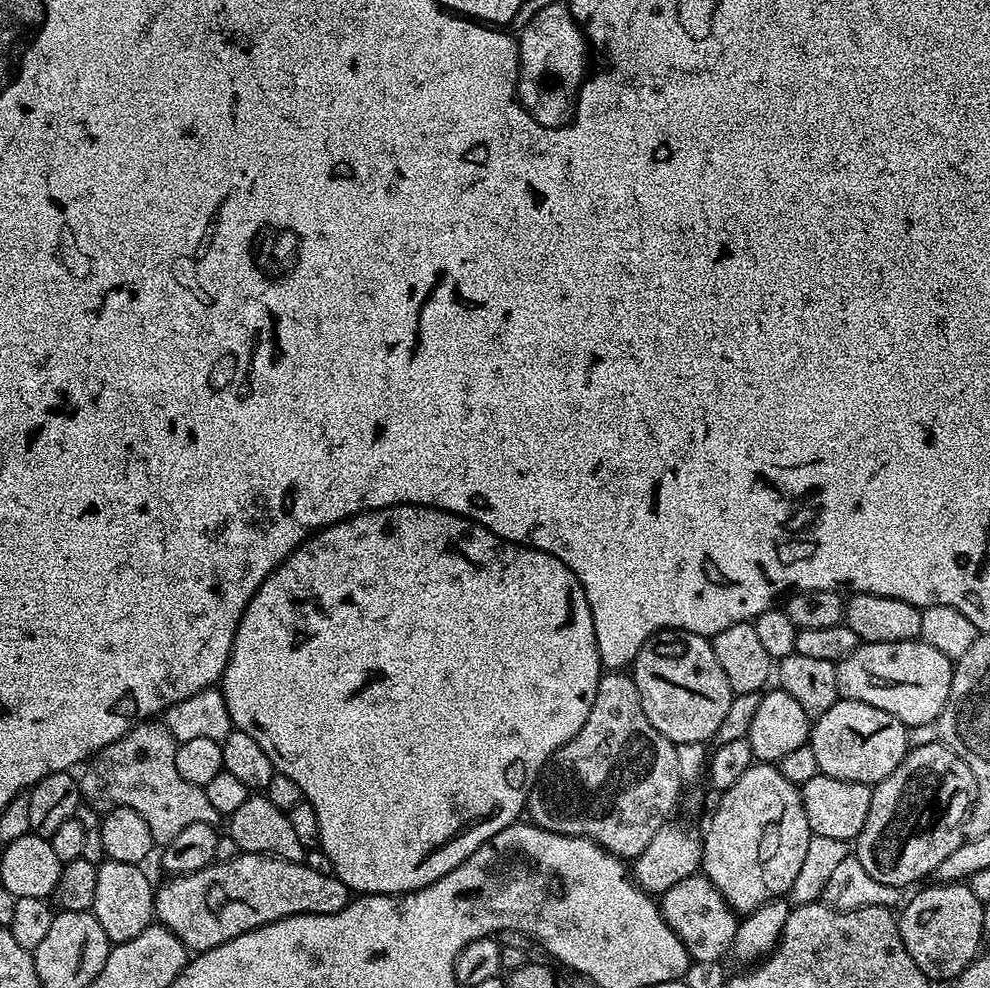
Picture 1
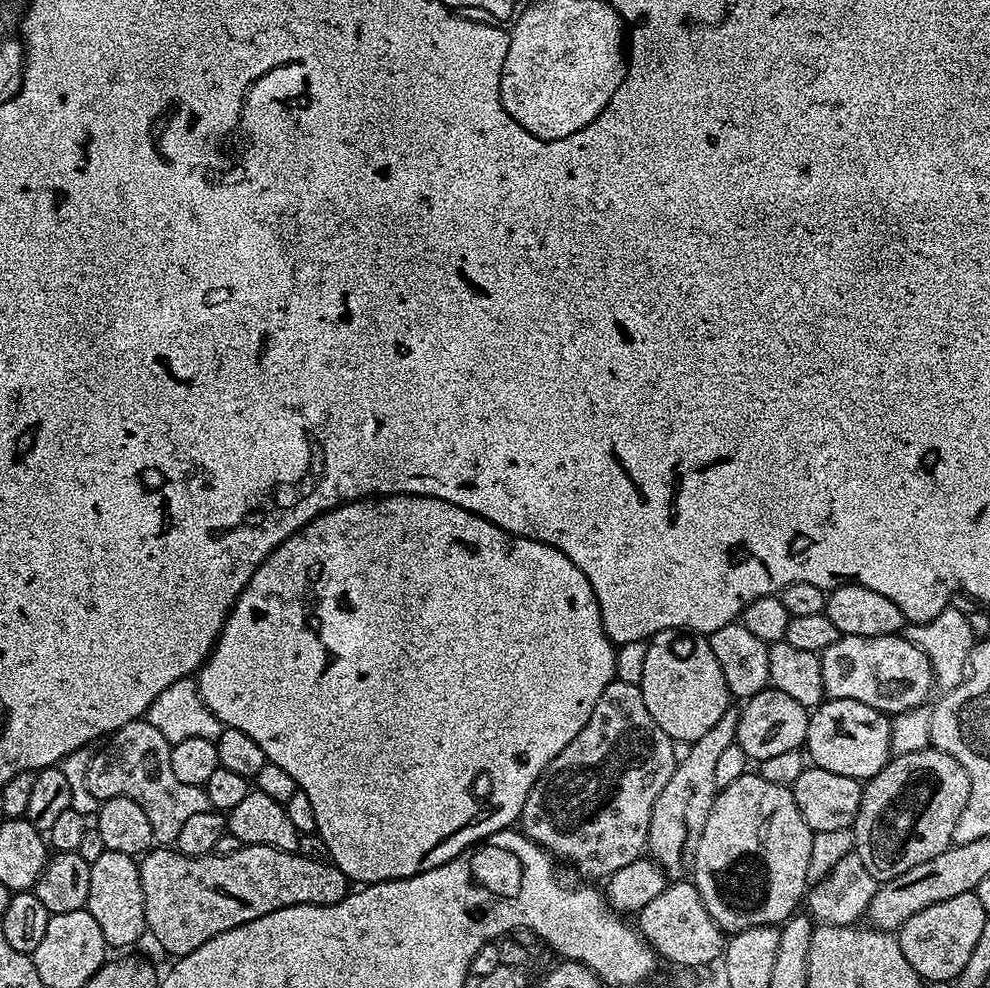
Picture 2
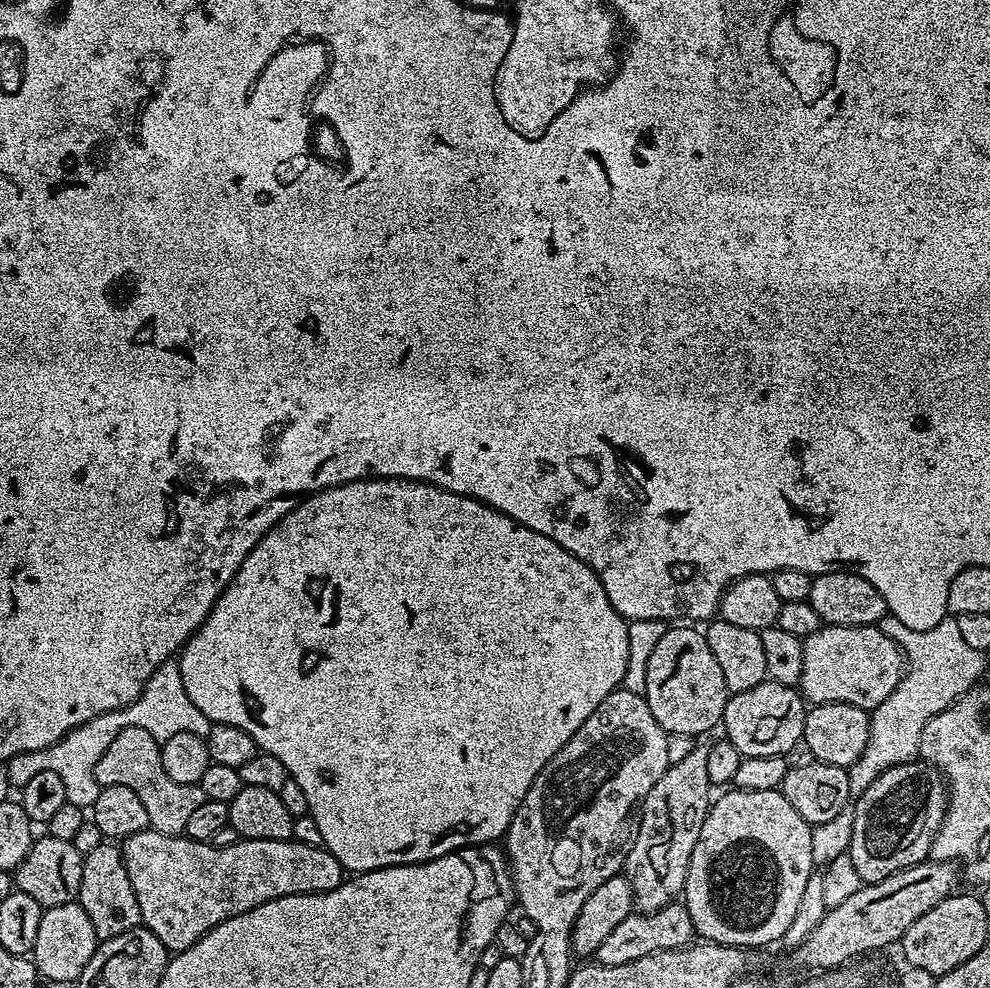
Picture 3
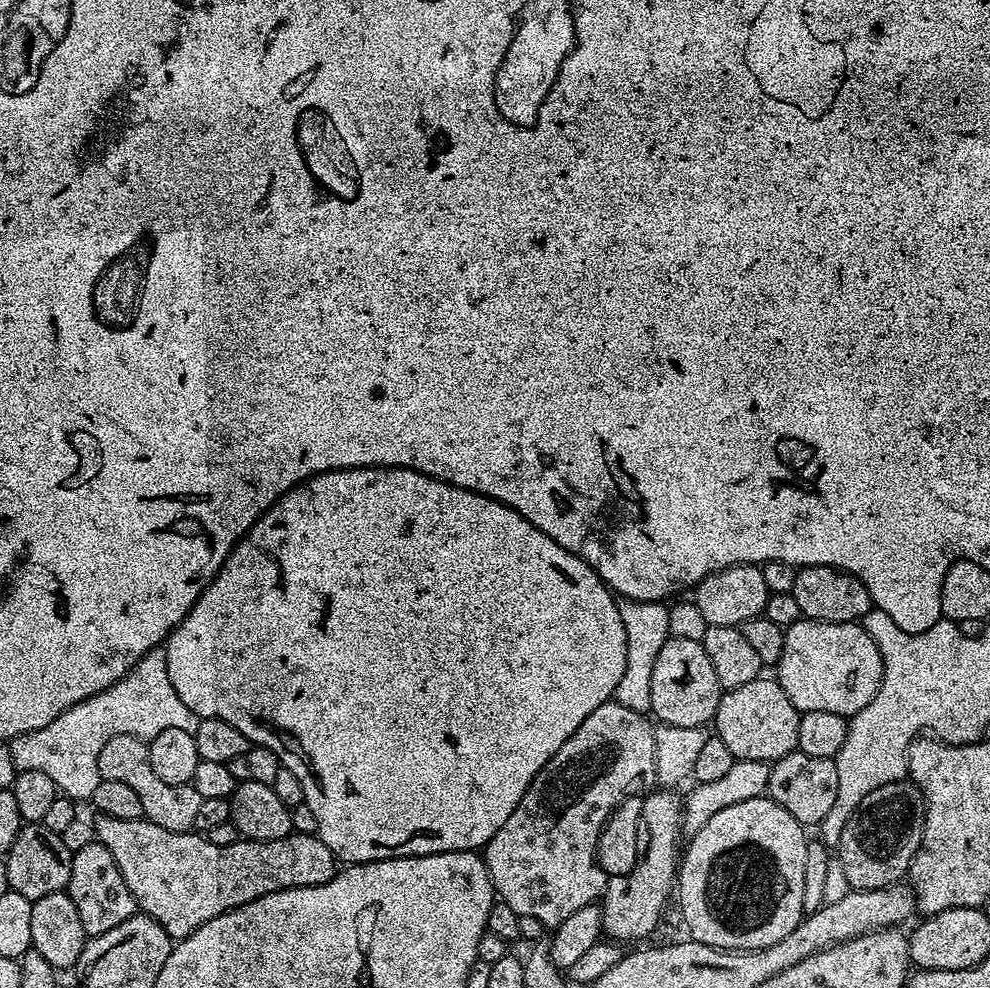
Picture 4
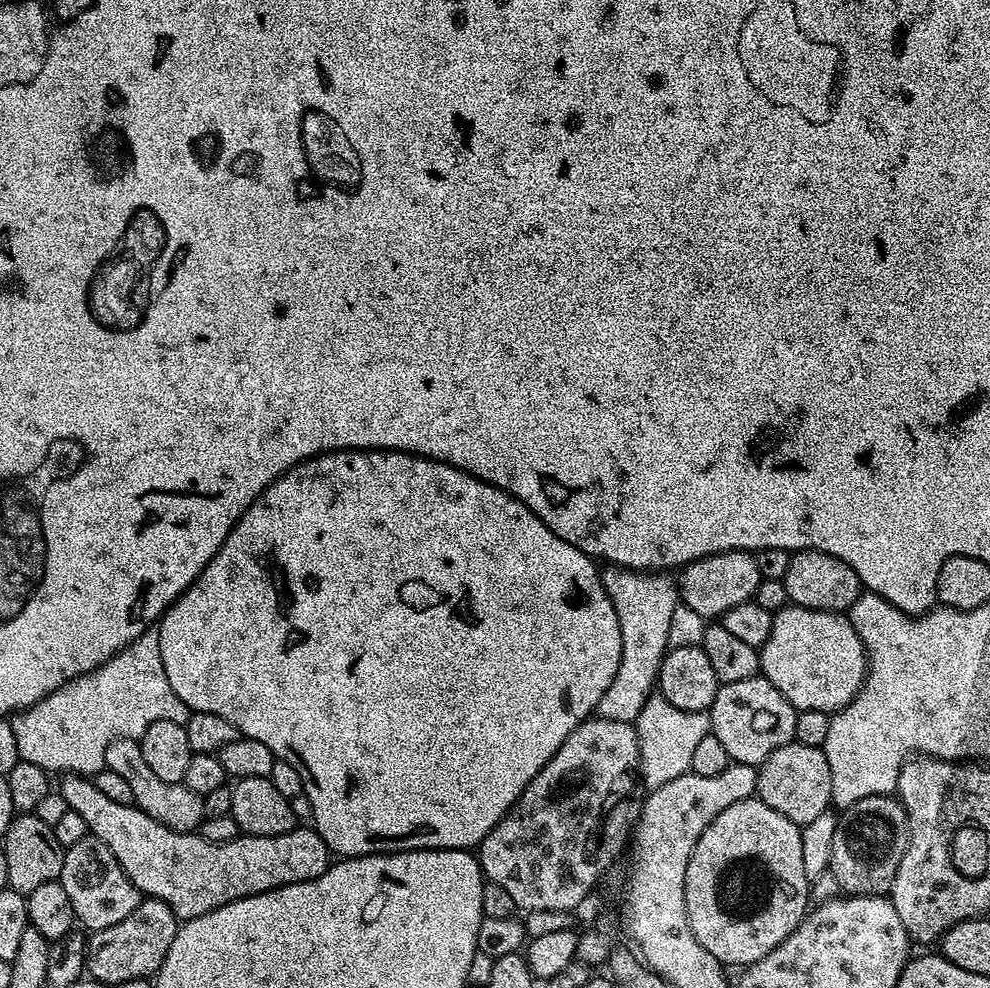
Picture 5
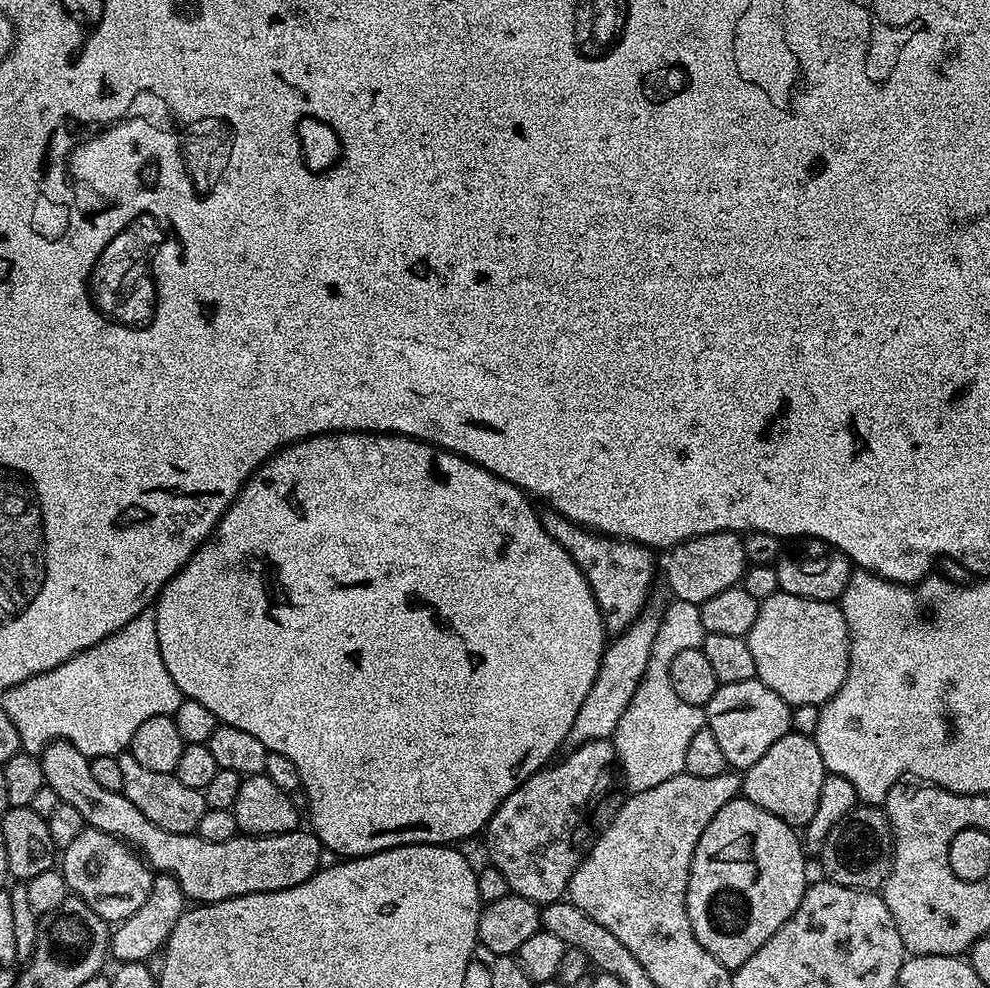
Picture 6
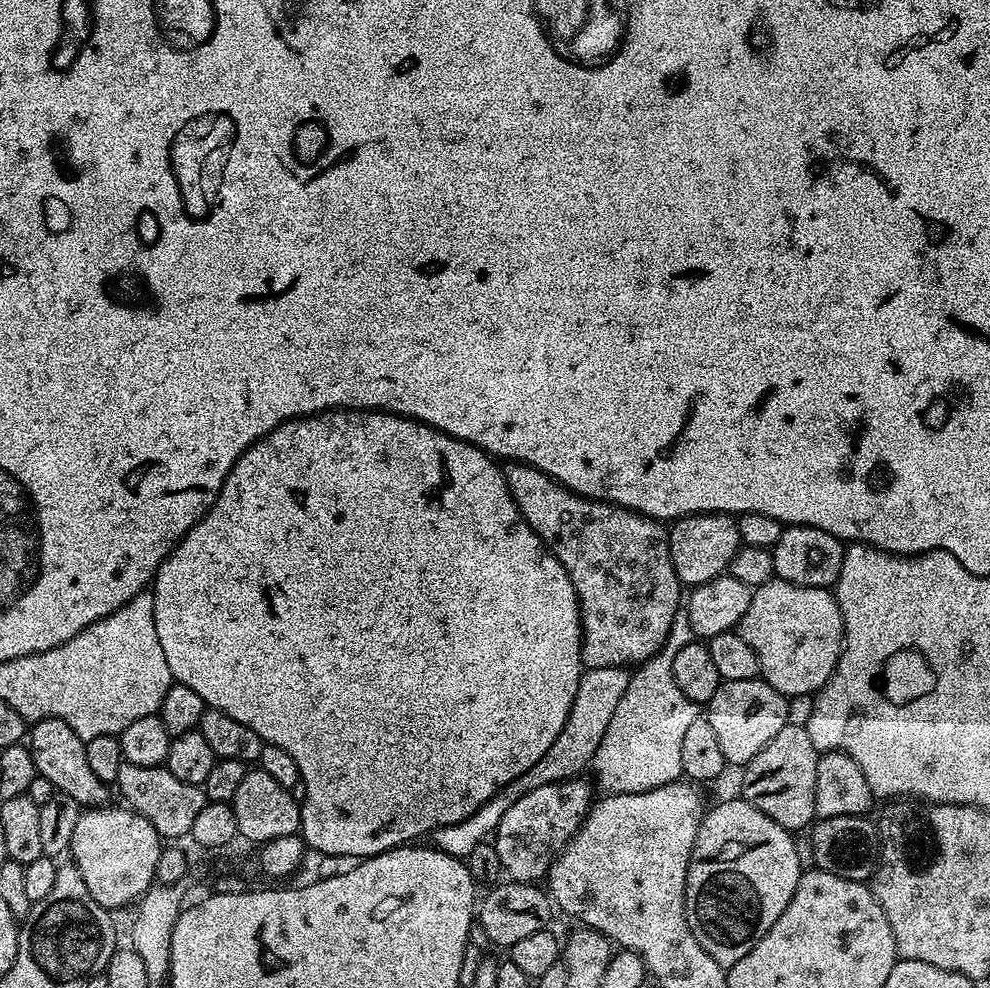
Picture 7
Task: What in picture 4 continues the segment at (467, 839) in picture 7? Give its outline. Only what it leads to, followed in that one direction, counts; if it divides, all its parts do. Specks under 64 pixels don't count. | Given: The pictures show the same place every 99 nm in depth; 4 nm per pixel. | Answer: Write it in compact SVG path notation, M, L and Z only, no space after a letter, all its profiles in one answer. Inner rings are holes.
M624 600L620 604L622 626L626 626L626 674L622 674L622 682L618 682L615 703L626 706L635 712L647 713L652 707L650 702L650 677L654 675L654 658L658 658L658 650L670 638L668 623L669 605L658 600Z

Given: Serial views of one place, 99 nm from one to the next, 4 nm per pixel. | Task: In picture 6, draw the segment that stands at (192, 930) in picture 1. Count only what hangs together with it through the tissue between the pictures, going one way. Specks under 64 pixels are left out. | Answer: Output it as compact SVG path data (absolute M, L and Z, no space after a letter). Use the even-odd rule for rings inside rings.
M52 740L38 756L45 785L53 789L60 803L74 806L82 814L85 825L97 828L124 843L132 845L144 857L149 868L160 874L171 874L180 883L189 901L217 904L235 896L249 896L259 892L277 892L293 888L315 874L321 867L322 845L315 832L297 830L277 836L249 836L237 834L226 842L206 842L201 836L174 834L162 830L130 802L123 792L106 790L90 774L90 759L83 756L73 744Z

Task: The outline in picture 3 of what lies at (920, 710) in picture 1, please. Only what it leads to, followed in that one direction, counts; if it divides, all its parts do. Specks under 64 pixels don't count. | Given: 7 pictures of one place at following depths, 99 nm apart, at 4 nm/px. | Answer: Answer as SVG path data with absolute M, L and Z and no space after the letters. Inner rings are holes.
M822 626L803 640L798 691L809 705L849 704L871 710L886 702L904 676L906 661L896 643L879 626Z

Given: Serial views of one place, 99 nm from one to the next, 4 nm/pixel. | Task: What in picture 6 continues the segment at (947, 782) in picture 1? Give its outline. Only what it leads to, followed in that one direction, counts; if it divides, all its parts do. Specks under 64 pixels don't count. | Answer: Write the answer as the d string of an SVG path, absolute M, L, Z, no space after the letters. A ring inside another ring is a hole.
M857 806L834 822L830 834L826 834L824 843L819 845L818 857L827 879L835 884L865 890L879 889L892 864L892 827L883 807Z

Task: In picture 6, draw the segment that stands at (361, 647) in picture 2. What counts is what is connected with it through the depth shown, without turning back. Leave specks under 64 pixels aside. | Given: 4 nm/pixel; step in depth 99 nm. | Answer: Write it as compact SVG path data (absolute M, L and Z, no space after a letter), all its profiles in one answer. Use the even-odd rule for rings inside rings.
M323 432L320 436L308 436L305 440L281 447L275 456L270 457L261 468L257 468L236 495L236 501L222 514L216 529L200 543L198 551L181 566L180 572L170 578L168 585L160 592L154 605L158 646L162 650L162 662L166 662L166 670L170 670L170 678L174 678L181 697L202 702L202 706L206 706L206 710L210 710L210 714L214 714L219 723L238 726L238 730L254 734L254 738L258 738L258 742L262 742L262 746L266 746L269 752L286 754L286 758L290 758L290 762L298 766L303 795L308 795L308 812L312 815L311 831L315 832L327 851L329 848L340 855L337 857L369 856L403 844L452 846L460 842L456 840L466 840L475 832L483 833L488 827L488 820L496 812L496 807L516 787L545 767L561 751L560 743L568 740L574 718L578 718L578 710L582 710L582 702L586 702L586 694L590 694L590 686L594 684L598 666L602 662L606 647L604 616L590 590L590 582L586 582L572 555L544 529L543 519L538 512L536 516L531 503L533 501L521 489L515 488L501 476L496 476L472 460L459 456L457 452L448 452L435 444L427 444L425 440L386 432Z

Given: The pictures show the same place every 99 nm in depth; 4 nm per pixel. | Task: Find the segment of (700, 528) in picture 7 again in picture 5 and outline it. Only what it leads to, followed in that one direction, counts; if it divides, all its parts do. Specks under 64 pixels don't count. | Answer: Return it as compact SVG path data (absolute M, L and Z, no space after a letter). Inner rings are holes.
M719 552L685 564L678 576L681 601L706 618L719 618L726 610L755 597L760 585L758 562L751 552Z

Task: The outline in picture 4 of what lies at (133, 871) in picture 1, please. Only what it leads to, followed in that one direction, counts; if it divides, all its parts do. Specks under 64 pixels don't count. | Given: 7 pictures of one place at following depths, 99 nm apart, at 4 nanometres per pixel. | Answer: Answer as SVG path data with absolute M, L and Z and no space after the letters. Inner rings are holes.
M99 842L82 846L82 850L72 853L70 882L66 891L78 910L78 918L82 918L82 930L88 938L114 930L118 922L126 922L126 918L138 912L136 900L118 870L118 862L114 862L110 850Z

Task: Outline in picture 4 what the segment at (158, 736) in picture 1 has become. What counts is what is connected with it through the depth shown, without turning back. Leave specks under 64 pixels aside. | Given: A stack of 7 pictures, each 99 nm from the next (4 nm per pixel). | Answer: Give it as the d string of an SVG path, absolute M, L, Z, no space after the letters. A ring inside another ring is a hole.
M115 736L102 746L102 754L98 754L98 770L100 779L122 782L130 786L134 794L142 802L144 811L143 819L154 822L171 832L187 832L195 825L198 818L198 810L202 807L202 794L194 790L191 784L171 784L162 782L154 769L150 767L150 754L147 743L133 736Z

